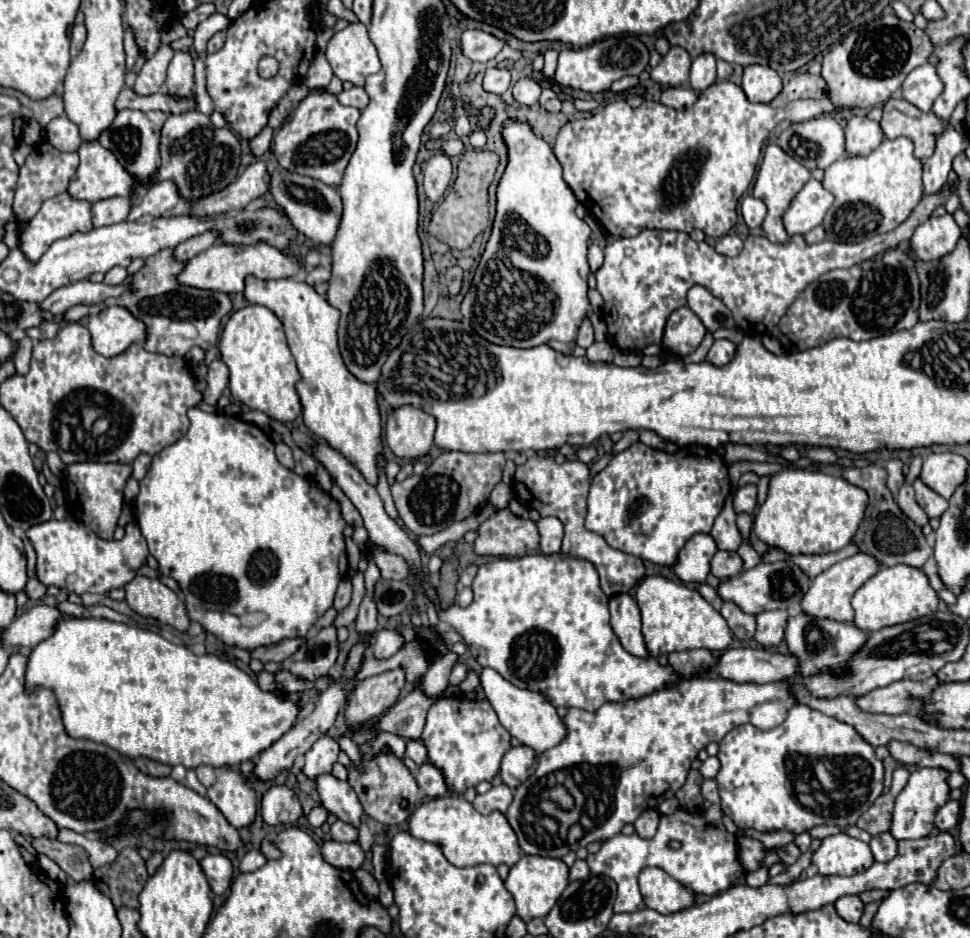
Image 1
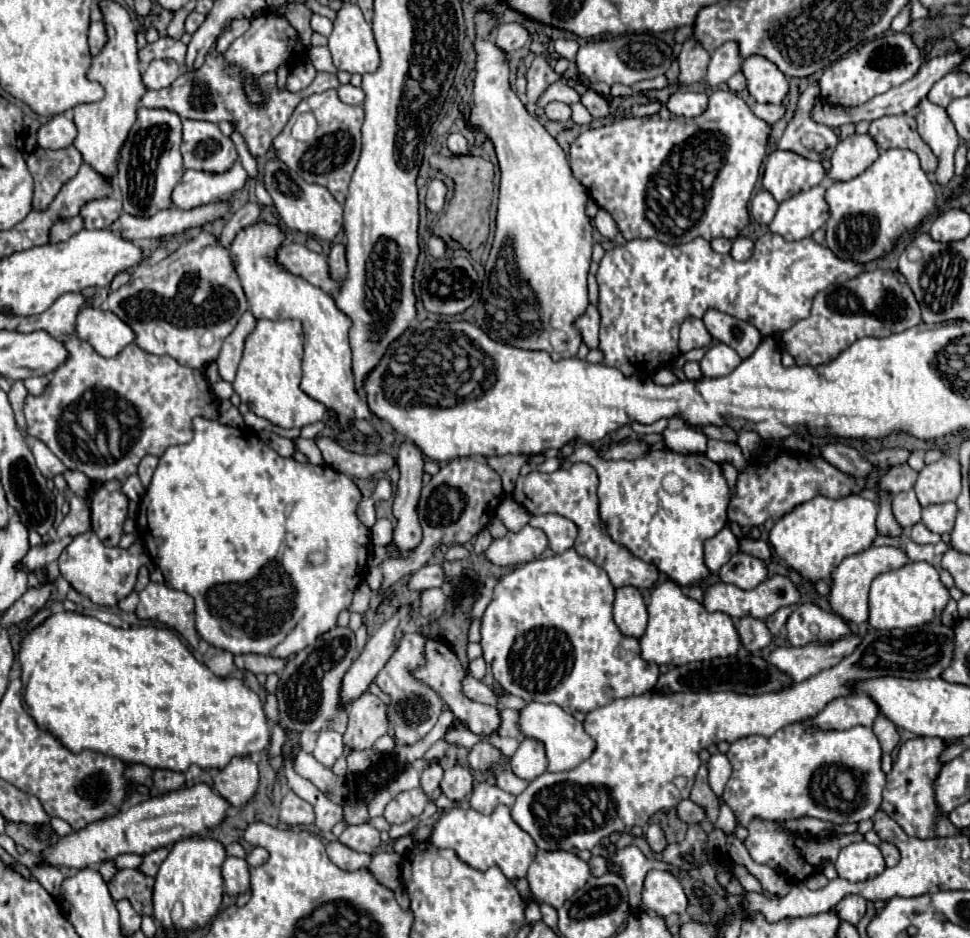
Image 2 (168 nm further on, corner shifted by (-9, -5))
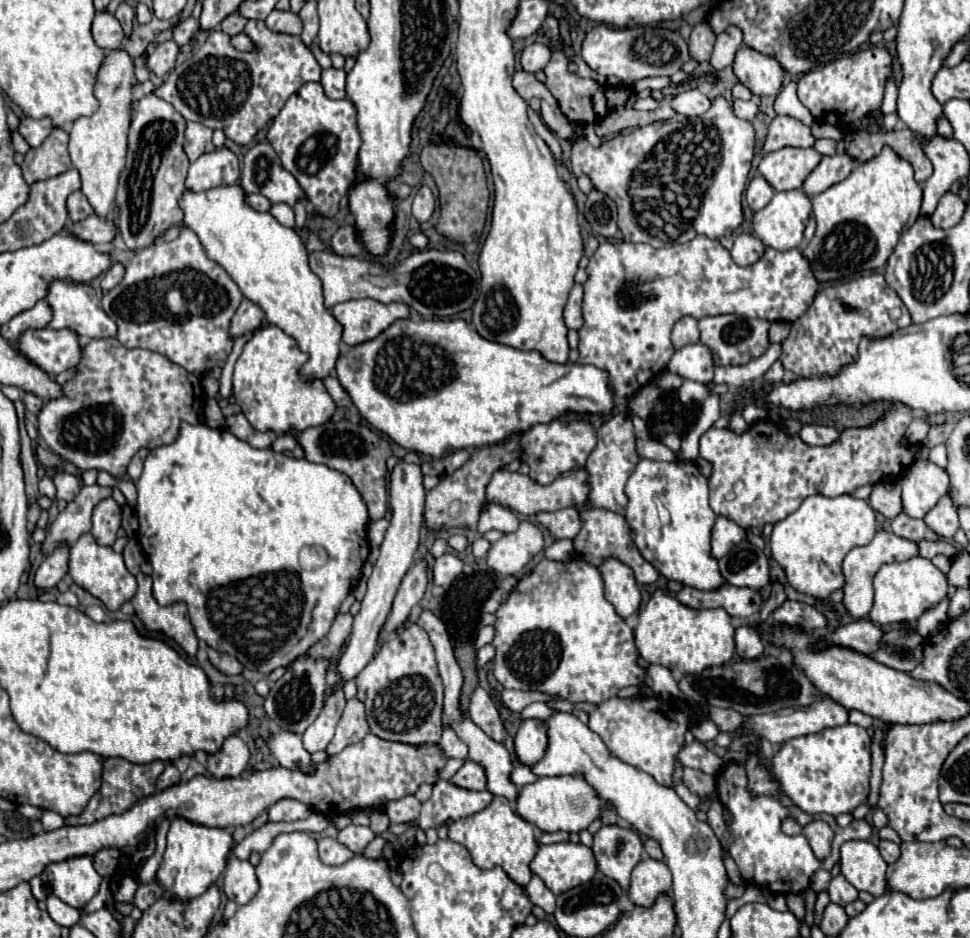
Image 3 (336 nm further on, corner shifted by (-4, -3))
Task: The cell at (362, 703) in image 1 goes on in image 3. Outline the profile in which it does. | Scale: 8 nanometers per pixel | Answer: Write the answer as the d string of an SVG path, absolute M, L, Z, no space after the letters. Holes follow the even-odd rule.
M353 697L347 701L347 707L337 723L337 731L327 747L327 753L337 755L347 745L359 743L367 733L369 733L369 723L365 719L365 705L361 703L361 699Z

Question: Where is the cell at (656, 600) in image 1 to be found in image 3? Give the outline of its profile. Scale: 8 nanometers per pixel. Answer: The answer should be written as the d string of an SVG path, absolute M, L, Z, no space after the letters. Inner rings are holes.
M657 589L639 613L635 647L647 663L669 667L679 677L683 673L699 673L705 667L727 663L735 653L733 633L735 629L725 609L691 609L663 589Z

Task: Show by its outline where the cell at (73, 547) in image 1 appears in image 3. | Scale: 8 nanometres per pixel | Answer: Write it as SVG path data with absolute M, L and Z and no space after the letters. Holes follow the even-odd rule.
M85 533L69 547L69 575L71 579L89 591L93 597L101 599L109 611L117 611L125 601L129 601L137 591L135 577L127 571L123 555L115 553L111 547L101 547L91 533Z

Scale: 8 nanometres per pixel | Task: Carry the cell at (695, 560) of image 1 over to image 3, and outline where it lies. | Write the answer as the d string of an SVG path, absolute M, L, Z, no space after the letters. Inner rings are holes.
M717 517L717 523L715 523L713 533L711 533L711 555L715 559L721 559L731 551L731 547L741 543L743 539L745 539L743 527L739 527L731 519Z

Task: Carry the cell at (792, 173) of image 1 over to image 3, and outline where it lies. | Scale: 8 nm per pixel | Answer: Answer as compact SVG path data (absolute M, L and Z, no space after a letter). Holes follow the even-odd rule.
M783 147L779 151L767 153L759 163L759 173L767 179L767 183L775 191L791 191L799 189L807 175L819 165L821 155L809 149Z

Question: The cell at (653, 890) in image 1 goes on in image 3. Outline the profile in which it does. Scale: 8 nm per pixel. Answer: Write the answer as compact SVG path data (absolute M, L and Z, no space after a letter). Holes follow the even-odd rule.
M645 859L631 873L629 901L639 907L651 907L659 895L669 893L673 877L663 861Z

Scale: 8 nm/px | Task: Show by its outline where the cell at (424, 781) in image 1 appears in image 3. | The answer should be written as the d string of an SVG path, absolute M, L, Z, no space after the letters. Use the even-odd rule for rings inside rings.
M465 761L463 767L451 777L451 783L463 789L471 789L471 791L483 791L485 789L485 773L483 769L473 763L473 761Z

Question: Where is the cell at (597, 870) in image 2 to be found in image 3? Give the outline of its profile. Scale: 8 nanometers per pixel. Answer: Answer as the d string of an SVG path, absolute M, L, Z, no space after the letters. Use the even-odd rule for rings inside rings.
M601 827L599 833L593 837L591 849L597 861L597 871L601 871L605 877L615 879L627 893L631 871L639 863L643 853L639 835L629 827Z

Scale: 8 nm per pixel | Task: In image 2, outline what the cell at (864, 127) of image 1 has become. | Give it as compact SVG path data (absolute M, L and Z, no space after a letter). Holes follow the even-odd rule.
M850 135L842 139L832 153L832 167L826 173L832 181L850 181L868 169L878 157L878 147L866 135Z

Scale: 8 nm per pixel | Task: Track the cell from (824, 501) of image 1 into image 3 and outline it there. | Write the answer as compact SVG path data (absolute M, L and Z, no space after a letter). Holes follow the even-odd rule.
M811 495L795 513L775 523L769 547L775 561L785 569L787 581L797 591L811 597L829 597L831 591L843 587L843 557L853 547L867 545L875 533L875 513L865 499L853 495L839 495L835 499Z

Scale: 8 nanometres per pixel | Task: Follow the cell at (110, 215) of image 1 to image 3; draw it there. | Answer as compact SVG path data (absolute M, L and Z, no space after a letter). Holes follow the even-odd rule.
M75 191L75 193L69 195L67 209L69 209L69 219L73 223L77 223L77 221L81 221L81 219L85 219L85 217L89 217L89 215L95 213L93 207L89 205L89 201L85 199L85 195L81 191Z

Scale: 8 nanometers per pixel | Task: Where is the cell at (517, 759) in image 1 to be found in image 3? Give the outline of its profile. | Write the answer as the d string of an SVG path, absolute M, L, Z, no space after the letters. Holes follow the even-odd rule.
M527 719L521 723L515 735L515 757L519 763L533 767L543 759L547 749L547 727L539 719Z

